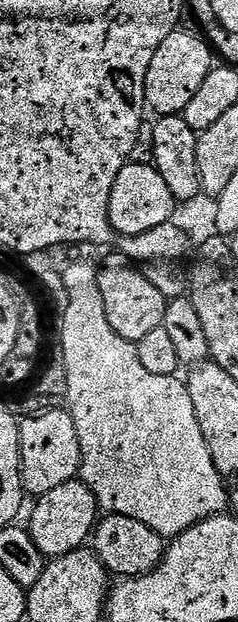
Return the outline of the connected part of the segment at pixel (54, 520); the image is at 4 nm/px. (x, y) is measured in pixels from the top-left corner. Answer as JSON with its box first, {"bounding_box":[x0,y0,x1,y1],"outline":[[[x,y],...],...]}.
{"bounding_box":[29,480,101,559],"outline":[[[81,480],[61,484],[53,492],[38,495],[35,511],[31,514],[29,529],[31,538],[37,544],[44,559],[60,558],[74,550],[82,550],[88,545],[93,531],[100,521],[101,511],[93,492]]]}

